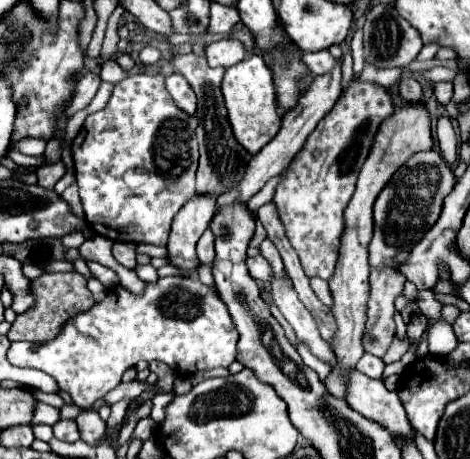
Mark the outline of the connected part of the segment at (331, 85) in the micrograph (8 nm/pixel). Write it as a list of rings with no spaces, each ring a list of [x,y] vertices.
[[[337,59],[337,65],[323,75],[313,77],[309,91],[301,97],[301,103],[297,103],[297,111],[287,111],[283,115],[283,123],[279,133],[275,135],[273,141],[269,141],[255,157],[251,157],[251,161],[247,163],[247,169],[243,173],[243,179],[239,181],[237,187],[231,187],[229,191],[225,191],[219,199],[217,199],[217,207],[223,207],[225,203],[233,203],[233,201],[249,201],[271,177],[279,175],[289,161],[293,159],[293,155],[297,155],[297,151],[303,147],[305,139],[309,137],[309,133],[317,127],[317,123],[331,111],[331,107],[335,105],[335,101],[341,95],[341,59]]]

